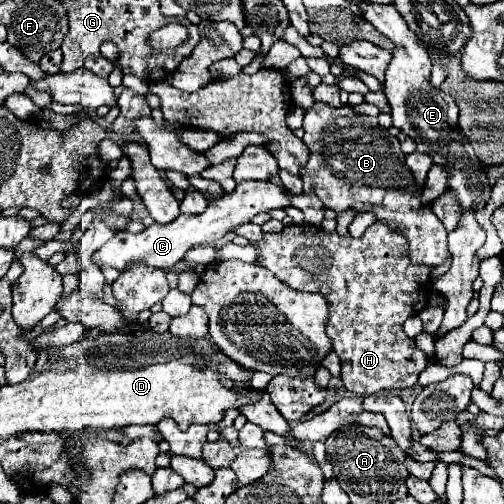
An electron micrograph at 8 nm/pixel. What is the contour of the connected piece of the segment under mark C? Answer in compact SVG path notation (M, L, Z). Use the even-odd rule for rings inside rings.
M247 181L239 183L233 193L227 193L225 197L217 199L215 203L209 203L207 209L201 215L179 215L173 223L159 225L153 223L147 227L143 233L133 235L133 233L119 233L113 235L101 249L97 249L91 257L91 261L103 269L103 267L113 267L119 273L127 271L131 263L147 265L147 267L157 267L157 269L171 269L175 267L183 255L195 247L195 245L213 245L221 237L225 237L229 231L233 231L241 223L249 223L253 215L265 213L271 209L283 209L291 205L285 189L279 185L273 185L271 181Z

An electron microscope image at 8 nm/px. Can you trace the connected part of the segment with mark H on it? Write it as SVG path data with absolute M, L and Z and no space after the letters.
M379 221L373 223L361 239L325 233L315 225L287 225L279 233L263 233L263 239L253 245L259 249L257 265L269 269L291 289L321 293L327 299L331 311L327 335L333 341L333 351L341 359L341 379L351 393L367 397L383 389L405 389L417 385L417 377L425 369L427 355L403 333L403 323L427 305L429 269L413 265L407 259L407 241L401 235Z

